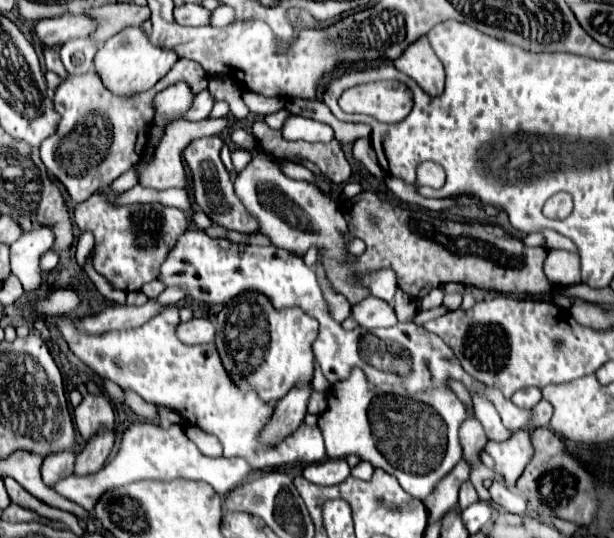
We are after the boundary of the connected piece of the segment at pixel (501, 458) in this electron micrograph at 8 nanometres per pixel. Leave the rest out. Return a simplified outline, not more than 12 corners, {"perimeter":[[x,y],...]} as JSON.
{"perimeter":[[530,433],[488,441],[494,471],[512,487],[532,457]]}

